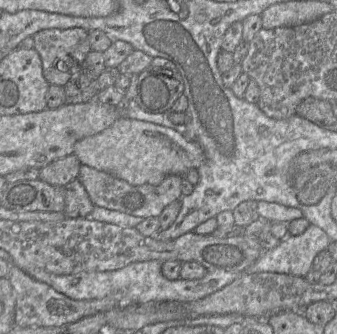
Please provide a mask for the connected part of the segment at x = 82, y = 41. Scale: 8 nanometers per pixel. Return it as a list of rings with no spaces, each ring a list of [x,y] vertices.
[[[81,27],[44,29],[32,37],[35,42],[34,48],[42,60],[44,77],[52,85],[64,87],[70,79],[82,72],[83,62],[92,50],[89,42],[89,31]]]

